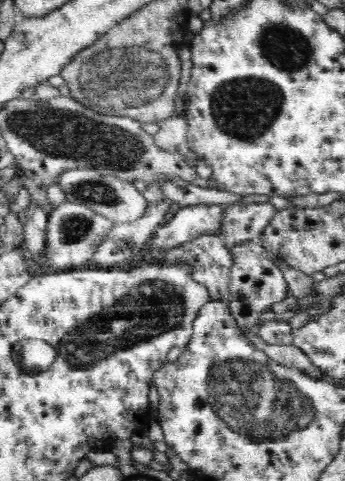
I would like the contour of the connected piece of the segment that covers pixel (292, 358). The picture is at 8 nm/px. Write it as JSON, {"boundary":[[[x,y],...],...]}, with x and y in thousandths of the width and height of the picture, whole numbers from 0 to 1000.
{"boundary":[[[713,682],[701,686],[742,721],[765,730],[765,734],[800,755],[875,769],[887,780],[910,788],[928,790],[933,780],[948,778],[925,763],[916,763],[916,757],[904,755],[904,748],[849,713],[841,717],[783,717],[771,713],[754,696],[742,696]]]}

